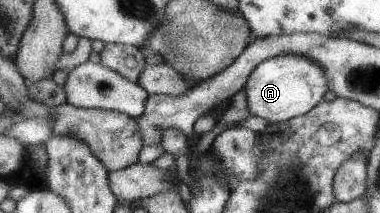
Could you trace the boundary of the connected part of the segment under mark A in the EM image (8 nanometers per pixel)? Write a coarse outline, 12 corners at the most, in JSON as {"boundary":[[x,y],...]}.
{"boundary":[[299,54],[258,65],[245,91],[252,115],[286,122],[330,90]]}

